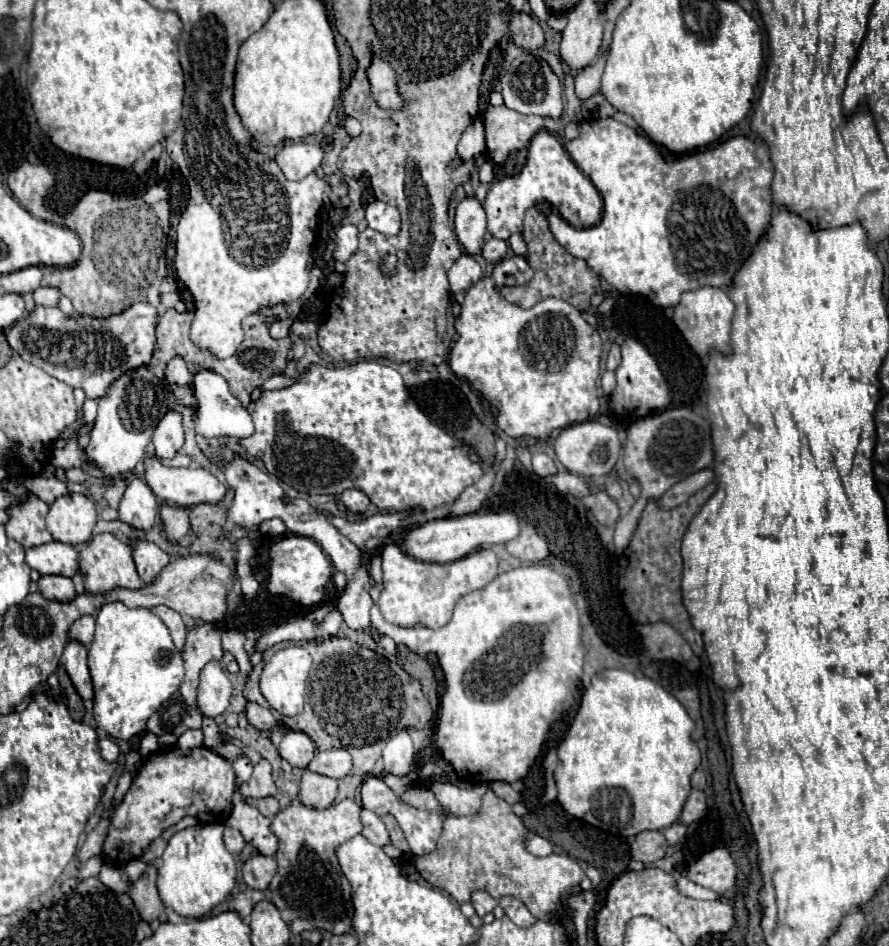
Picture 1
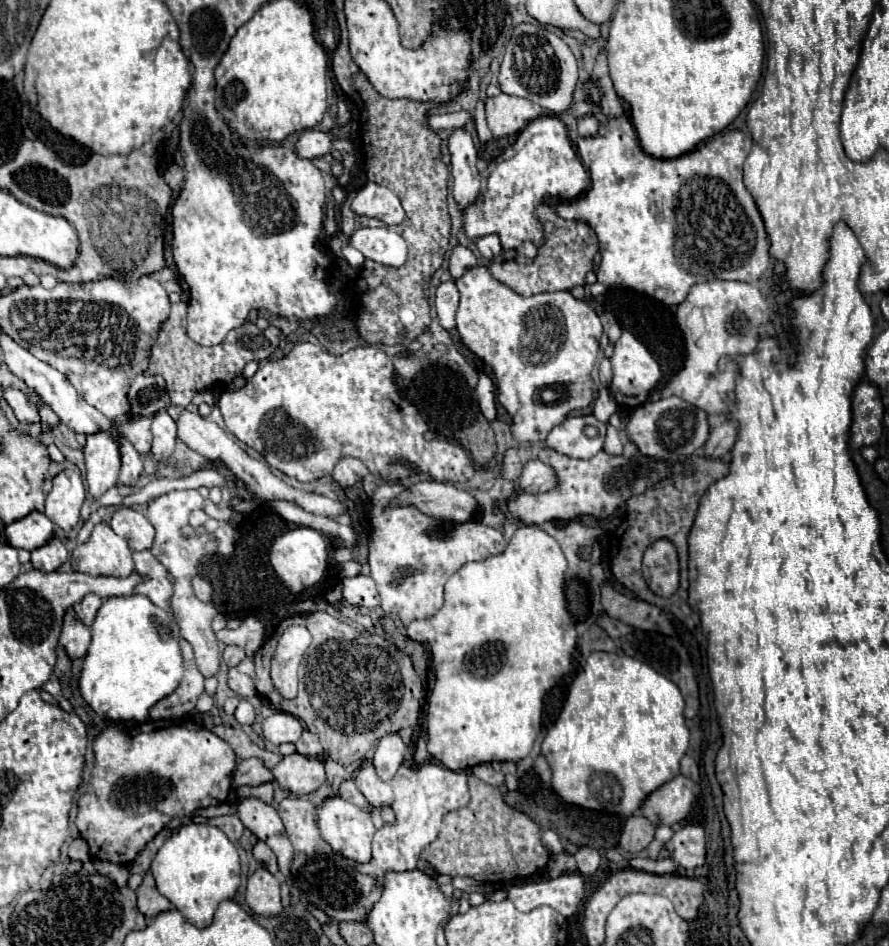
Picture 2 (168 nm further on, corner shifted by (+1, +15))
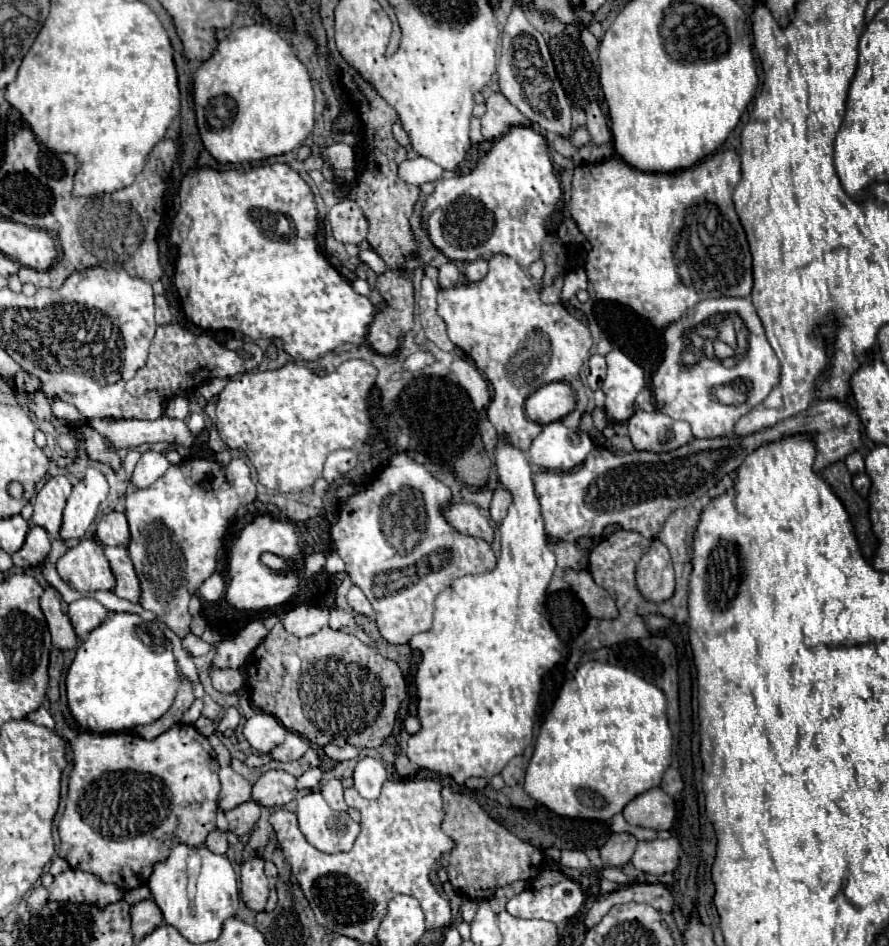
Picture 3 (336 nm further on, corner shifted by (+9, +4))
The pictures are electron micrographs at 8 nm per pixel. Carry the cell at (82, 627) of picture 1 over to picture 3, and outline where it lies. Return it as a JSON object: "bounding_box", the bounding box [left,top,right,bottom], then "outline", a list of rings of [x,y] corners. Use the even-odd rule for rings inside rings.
{"bounding_box":[69,598,109,640],"outline":[[[81,598],[69,604],[71,624],[81,640],[85,640],[87,634],[107,618],[107,614],[109,612],[95,598]]]}

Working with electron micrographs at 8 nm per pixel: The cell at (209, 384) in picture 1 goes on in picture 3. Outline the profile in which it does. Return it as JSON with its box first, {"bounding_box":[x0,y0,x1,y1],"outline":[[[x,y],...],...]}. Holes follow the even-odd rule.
{"bounding_box":[187,412,205,434],"outline":[[[193,412],[193,414],[189,414],[189,418],[187,418],[187,426],[191,428],[193,434],[199,434],[199,432],[205,428],[205,416],[203,416],[201,412]]]}

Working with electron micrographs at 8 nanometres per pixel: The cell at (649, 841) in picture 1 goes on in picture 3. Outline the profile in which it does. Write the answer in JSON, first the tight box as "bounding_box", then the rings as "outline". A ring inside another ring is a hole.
{"bounding_box":[599,832,637,866],"outline":[[[625,832],[625,834],[611,834],[599,852],[601,852],[601,858],[605,864],[623,866],[631,860],[635,848],[637,848],[635,836]]]}

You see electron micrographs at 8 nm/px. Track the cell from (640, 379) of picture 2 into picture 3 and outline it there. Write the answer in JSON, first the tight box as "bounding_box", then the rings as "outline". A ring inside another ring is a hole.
{"bounding_box":[601,348,645,422],"outline":[[[619,348],[607,354],[607,378],[601,384],[605,392],[605,414],[611,422],[625,422],[633,416],[637,394],[645,388],[645,372]]]}

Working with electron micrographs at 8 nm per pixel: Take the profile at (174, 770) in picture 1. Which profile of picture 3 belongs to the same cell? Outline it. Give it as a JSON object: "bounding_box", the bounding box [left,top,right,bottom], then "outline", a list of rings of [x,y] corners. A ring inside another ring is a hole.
{"bounding_box":[59,724,219,890],"outline":[[[175,724],[173,728],[169,728],[167,732],[159,734],[153,740],[145,740],[137,734],[129,734],[129,732],[115,732],[115,734],[93,734],[93,732],[83,732],[79,734],[73,742],[73,754],[75,754],[75,764],[73,770],[69,774],[69,798],[67,798],[67,806],[65,812],[61,816],[59,822],[59,832],[61,832],[61,858],[65,858],[69,862],[71,868],[83,870],[83,872],[91,872],[95,876],[99,876],[105,882],[117,884],[123,890],[131,890],[137,888],[141,884],[147,884],[151,872],[153,872],[153,864],[157,860],[165,860],[165,856],[169,856],[169,850],[181,842],[185,844],[203,844],[205,836],[215,828],[215,812],[217,812],[217,794],[219,794],[219,762],[217,762],[217,754],[211,748],[209,740],[205,736],[201,736],[195,726],[189,724]]]}

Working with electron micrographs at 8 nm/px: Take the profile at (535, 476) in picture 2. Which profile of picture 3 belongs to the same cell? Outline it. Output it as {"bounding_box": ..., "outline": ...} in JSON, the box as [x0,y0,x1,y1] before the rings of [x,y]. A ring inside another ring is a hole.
{"bounding_box":[491,488,513,524],"outline":[[[497,488],[495,492],[493,492],[493,500],[491,500],[491,518],[499,524],[505,516],[507,516],[507,510],[509,510],[509,506],[511,506],[511,502],[513,502],[513,496],[511,496],[511,492],[509,490],[505,490],[505,488]]]}

